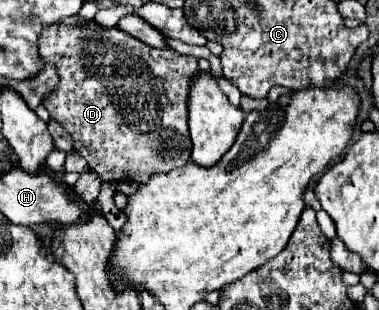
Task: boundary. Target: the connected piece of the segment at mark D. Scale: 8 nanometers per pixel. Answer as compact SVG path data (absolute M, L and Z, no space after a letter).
M72 16L60 24L52 24L48 28L44 28L44 34L40 38L40 58L44 62L52 62L58 68L58 76L60 76L60 84L58 88L44 98L44 108L50 112L50 118L56 120L58 124L64 126L64 130L72 136L72 144L74 150L86 158L88 166L92 172L96 172L100 176L102 182L120 182L122 178L126 180L134 180L136 184L146 184L148 178L156 172L170 172L174 168L184 166L190 160L190 150L192 150L192 142L190 142L190 134L188 134L188 88L190 88L190 80L196 78L198 74L202 74L202 70L198 68L198 58L196 56L184 56L178 54L172 48L150 48L146 44L142 44L140 40L128 36L126 32L118 30L118 28L102 28L98 26L94 20L92 22L84 22L78 16Z

